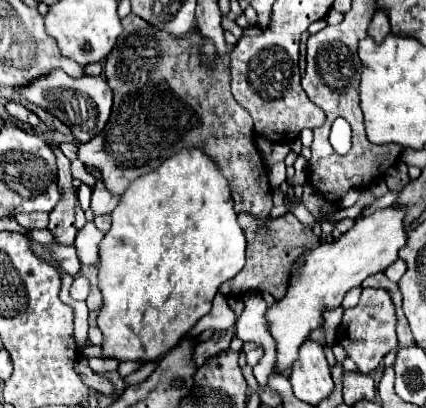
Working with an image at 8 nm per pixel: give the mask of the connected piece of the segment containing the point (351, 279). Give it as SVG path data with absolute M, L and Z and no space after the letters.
M391 206L375 210L369 216L355 220L355 226L333 242L321 242L305 256L303 268L293 264L291 280L285 298L267 310L269 332L277 342L277 368L289 368L297 358L297 348L307 340L307 334L323 324L323 310L341 306L347 290L361 286L361 282L377 272L383 272L399 258L399 250L407 244L405 206Z

